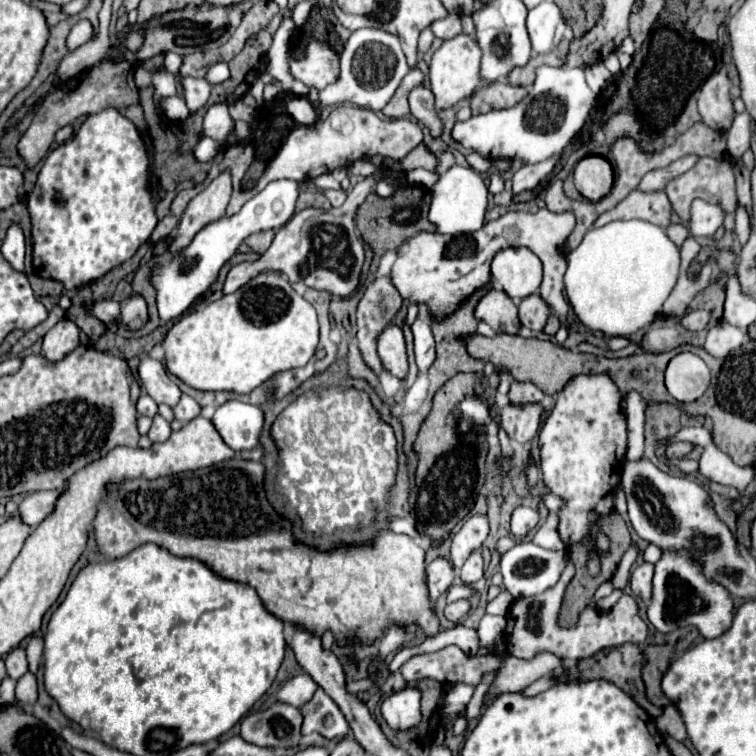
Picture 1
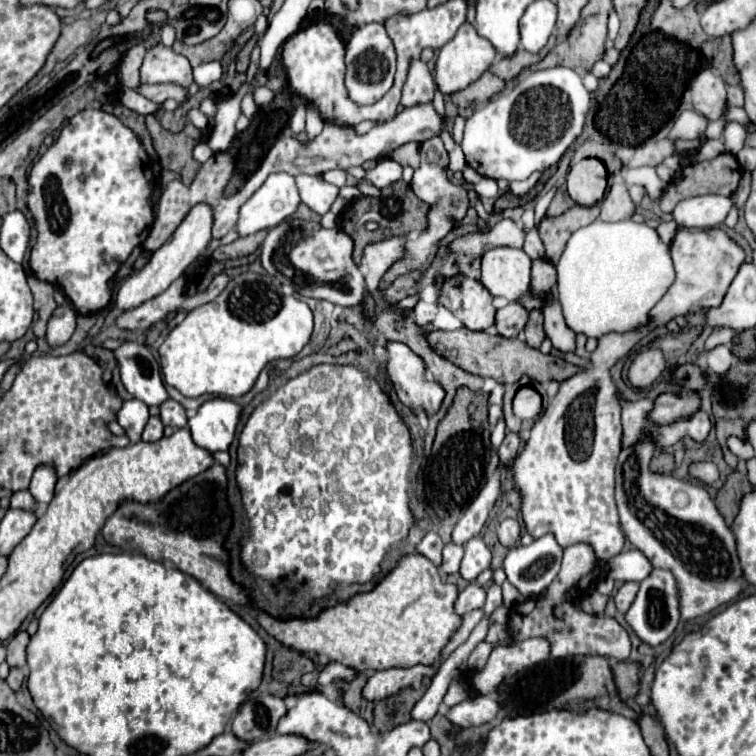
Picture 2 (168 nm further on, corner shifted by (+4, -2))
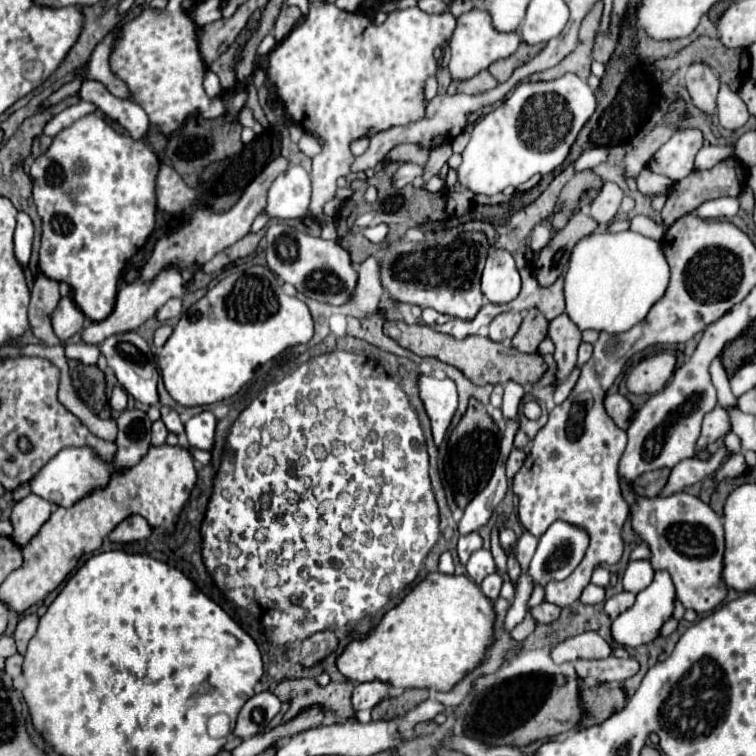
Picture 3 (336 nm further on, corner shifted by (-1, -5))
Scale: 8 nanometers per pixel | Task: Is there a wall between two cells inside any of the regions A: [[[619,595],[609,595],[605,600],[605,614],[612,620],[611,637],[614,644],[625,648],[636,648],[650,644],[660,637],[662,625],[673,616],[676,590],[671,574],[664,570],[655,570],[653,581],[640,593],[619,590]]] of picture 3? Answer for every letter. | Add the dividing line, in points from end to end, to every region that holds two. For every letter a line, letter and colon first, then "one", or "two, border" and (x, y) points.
A: two, border (636, 594), (634, 603), (612, 620)

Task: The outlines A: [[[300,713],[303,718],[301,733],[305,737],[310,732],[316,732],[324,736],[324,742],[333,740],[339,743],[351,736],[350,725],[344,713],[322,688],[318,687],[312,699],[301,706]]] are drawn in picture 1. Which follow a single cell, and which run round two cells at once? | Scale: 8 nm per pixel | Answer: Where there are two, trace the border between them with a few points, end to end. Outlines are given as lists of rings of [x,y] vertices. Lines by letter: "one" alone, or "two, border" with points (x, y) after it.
A: one

